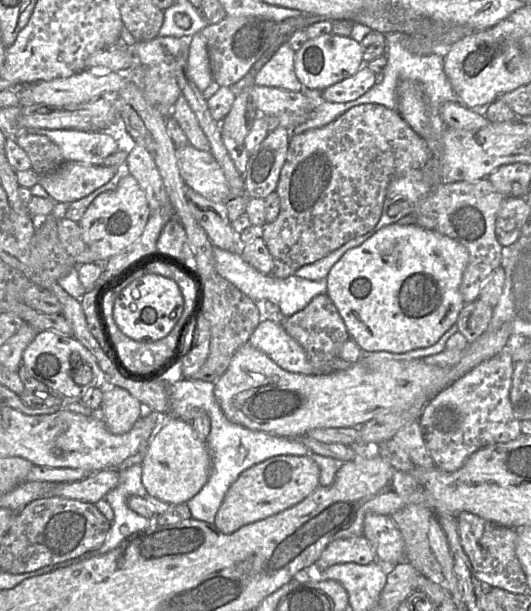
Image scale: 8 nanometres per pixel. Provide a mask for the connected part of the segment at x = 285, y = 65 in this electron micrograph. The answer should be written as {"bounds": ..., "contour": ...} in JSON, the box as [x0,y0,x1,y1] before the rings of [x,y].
{"bounds":[255,42,321,104],"contour":[[[286,42],[255,76],[255,85],[276,87],[303,93],[313,104],[321,100],[321,91],[302,85],[294,71],[294,51]]]}

